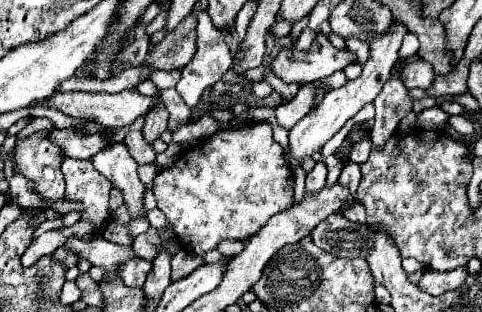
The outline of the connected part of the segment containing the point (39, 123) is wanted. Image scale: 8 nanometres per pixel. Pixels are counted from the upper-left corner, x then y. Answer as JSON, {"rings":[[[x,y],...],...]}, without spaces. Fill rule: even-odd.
{"rings":[[[44,117],[34,118],[33,121],[28,126],[26,126],[17,134],[17,140],[26,138],[27,136],[33,134],[36,131],[45,128],[53,128],[53,127],[54,124],[48,118],[44,118]]]}

